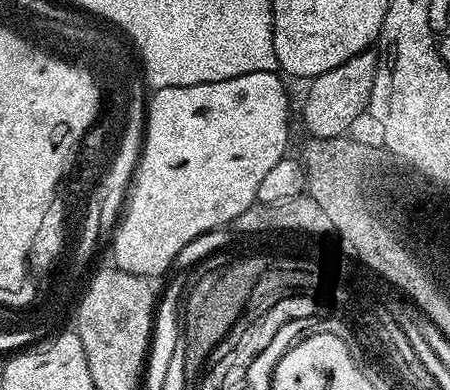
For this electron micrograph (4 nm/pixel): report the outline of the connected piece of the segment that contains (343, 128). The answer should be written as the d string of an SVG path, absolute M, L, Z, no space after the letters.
M368 49L357 53L357 57L349 57L349 61L345 61L345 65L337 65L337 69L329 69L329 73L321 73L318 81L312 82L311 87L307 91L307 100L303 103L303 123L307 126L307 135L317 139L328 139L329 137L337 137L338 135L347 135L350 132L350 127L358 121L359 118L364 118L365 112L371 105L371 94L373 93L373 80L377 77L377 61L379 60L378 54L374 50Z

